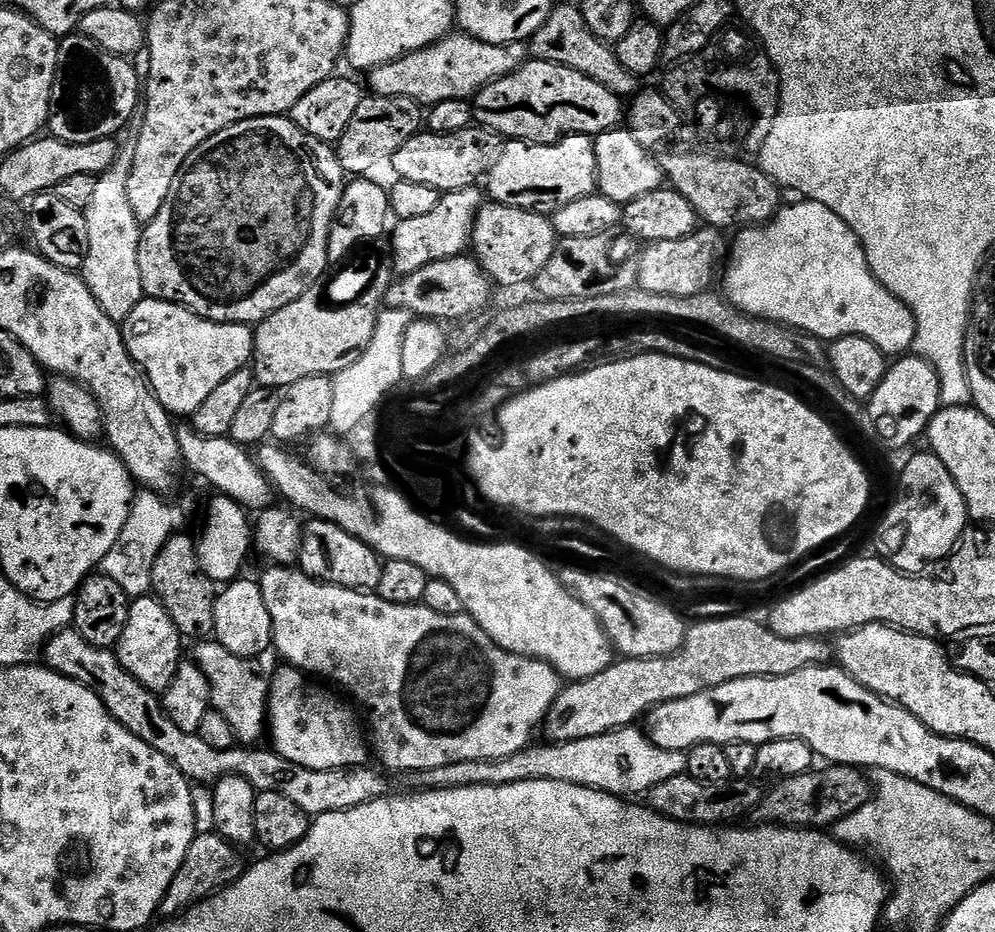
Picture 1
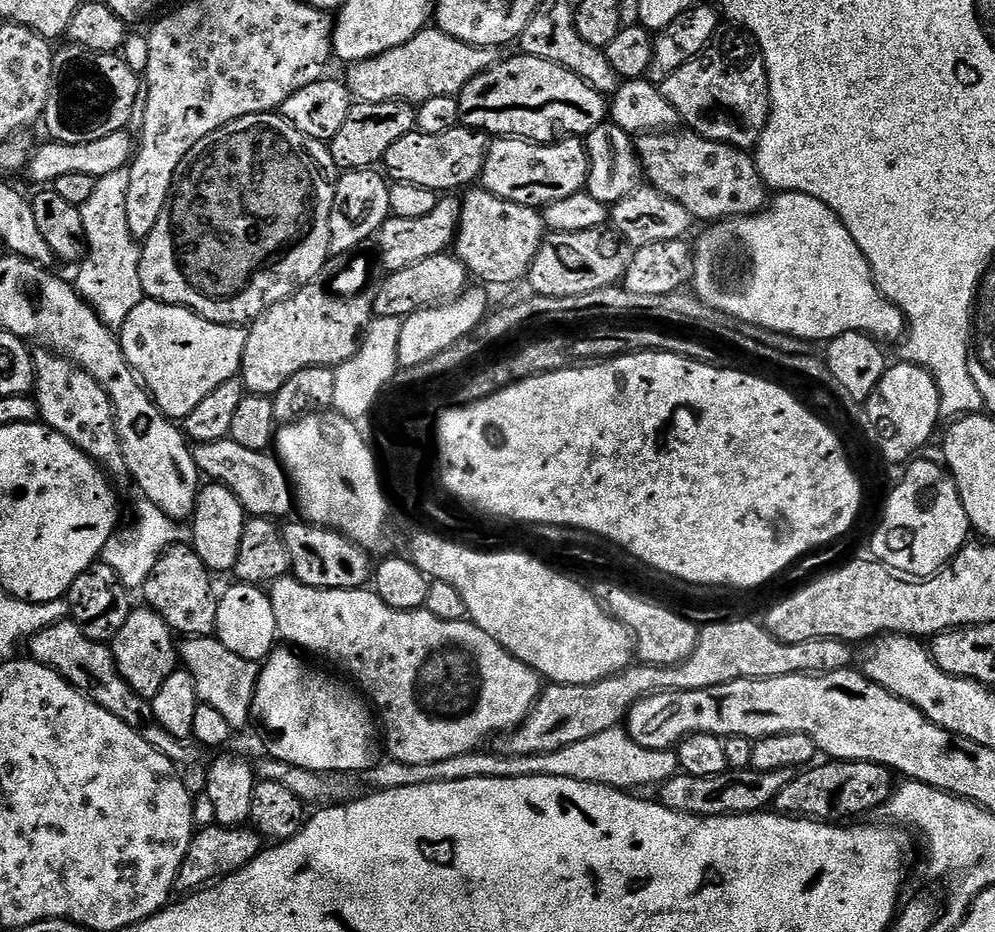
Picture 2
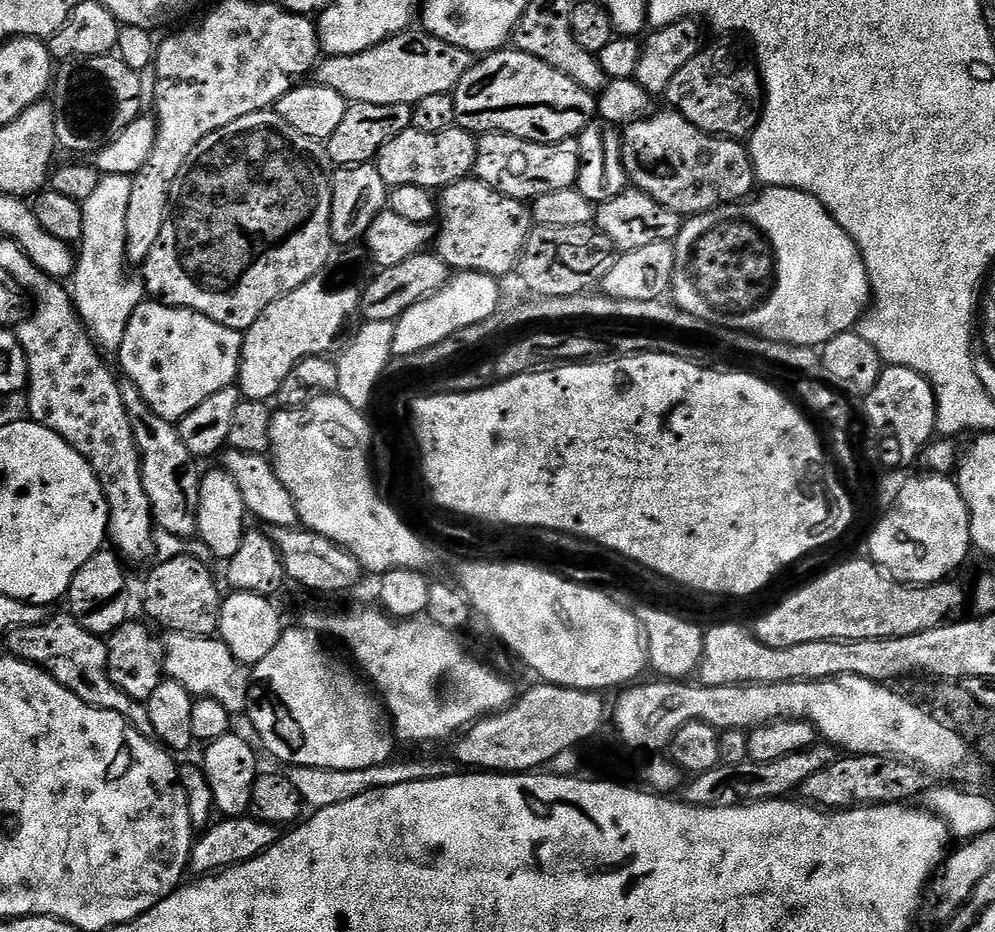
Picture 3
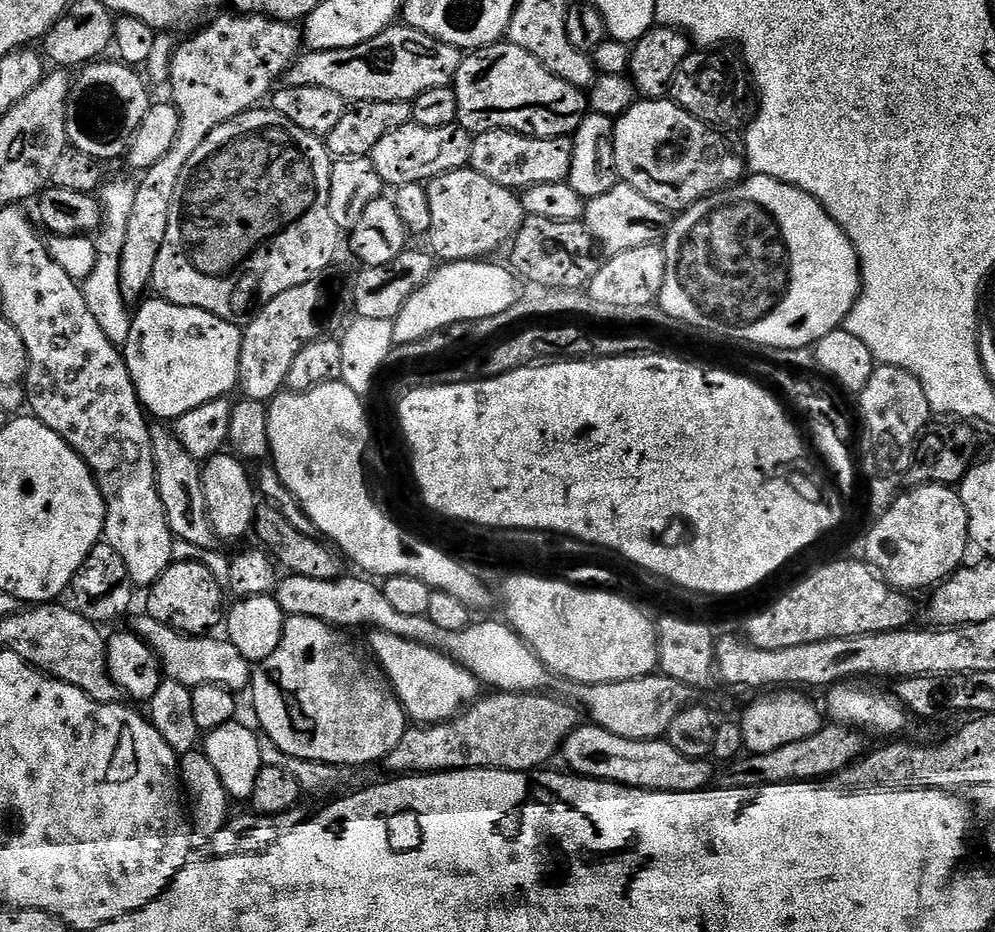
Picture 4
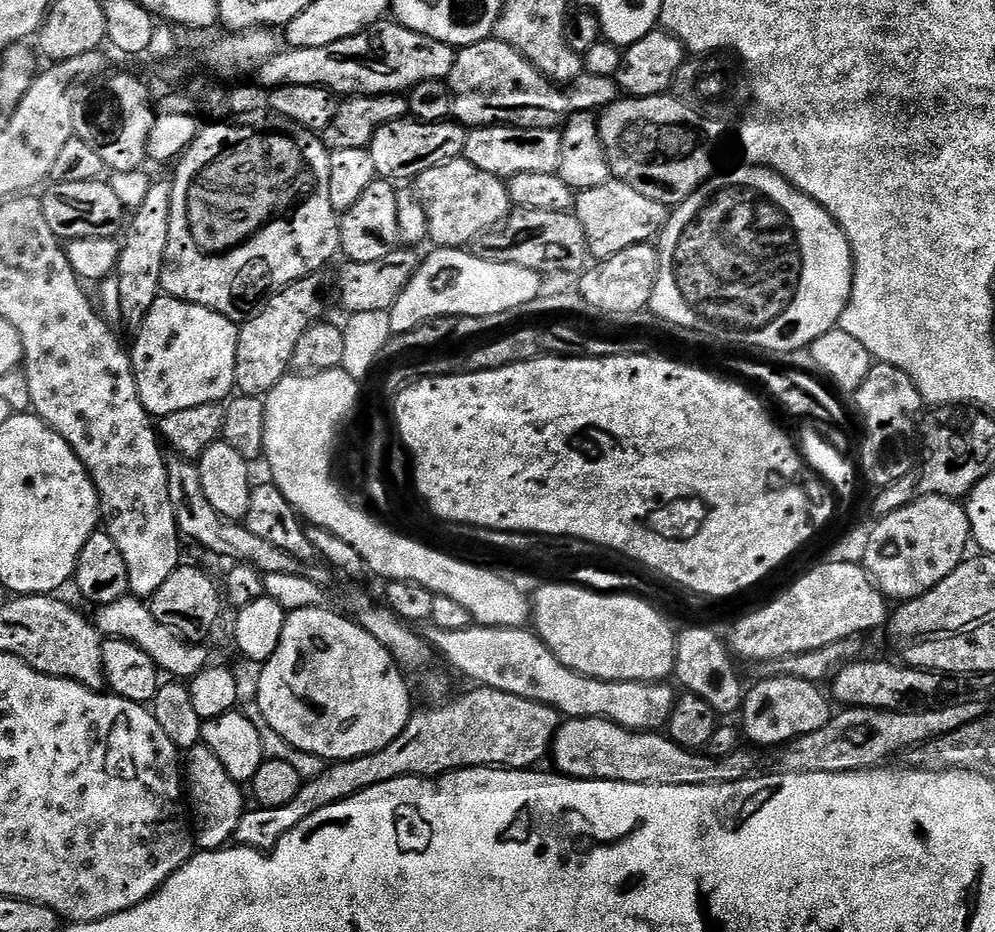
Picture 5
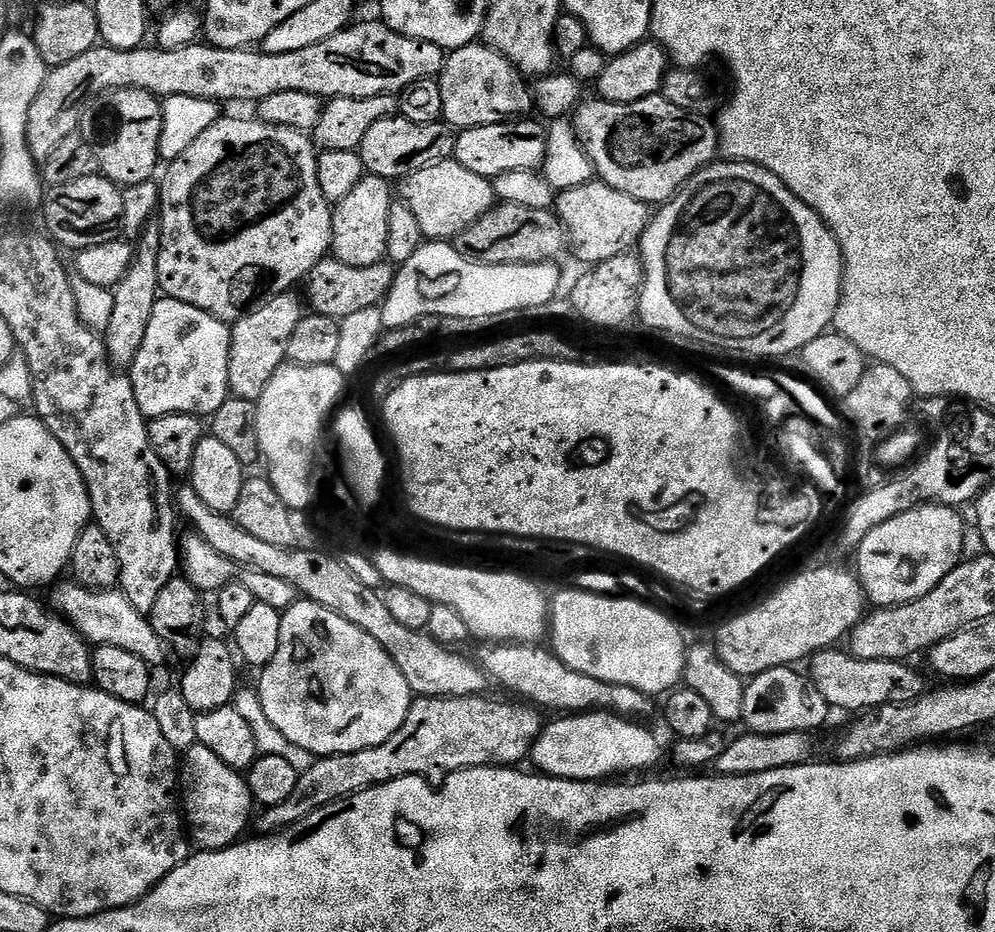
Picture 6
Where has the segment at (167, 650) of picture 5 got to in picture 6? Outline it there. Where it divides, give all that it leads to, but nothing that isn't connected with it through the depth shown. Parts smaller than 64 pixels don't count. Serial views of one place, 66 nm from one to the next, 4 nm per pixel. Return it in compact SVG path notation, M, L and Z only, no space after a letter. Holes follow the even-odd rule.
M75 582L63 584L55 589L57 592L53 594L52 600L50 599L51 607L80 631L89 645L122 646L122 650L138 654L138 658L142 658L142 662L149 666L157 666L156 664L163 662L164 652L166 653L165 641L161 640L154 630L151 619L145 613L134 610L130 598L126 598L124 592L119 590L98 592L91 588L83 588L81 584Z

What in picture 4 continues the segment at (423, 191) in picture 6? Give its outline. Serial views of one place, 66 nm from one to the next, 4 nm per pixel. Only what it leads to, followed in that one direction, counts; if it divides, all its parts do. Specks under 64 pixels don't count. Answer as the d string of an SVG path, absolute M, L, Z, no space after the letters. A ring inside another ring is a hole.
M471 166L450 170L427 181L430 200L430 230L426 233L427 251L440 262L478 260L507 245L522 226L525 212L521 197L513 189L490 182Z

